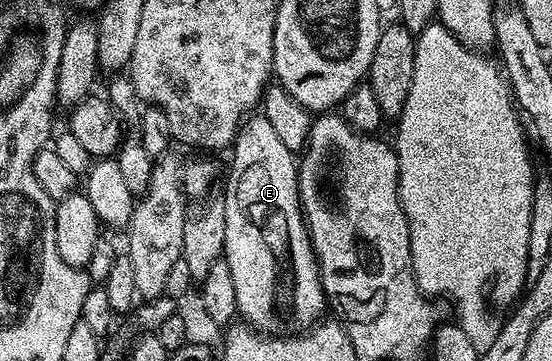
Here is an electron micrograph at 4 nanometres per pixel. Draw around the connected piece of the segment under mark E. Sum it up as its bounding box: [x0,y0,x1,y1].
[221,114,329,336]

